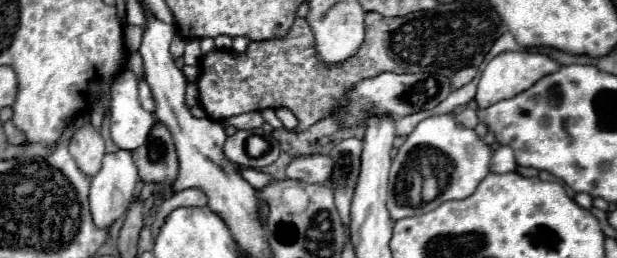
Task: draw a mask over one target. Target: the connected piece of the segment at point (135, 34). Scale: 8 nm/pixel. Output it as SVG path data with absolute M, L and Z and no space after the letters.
M127 25L125 29L125 43L131 51L137 51L139 45L141 45L141 39L143 39L143 29L141 27L133 27L133 25Z

